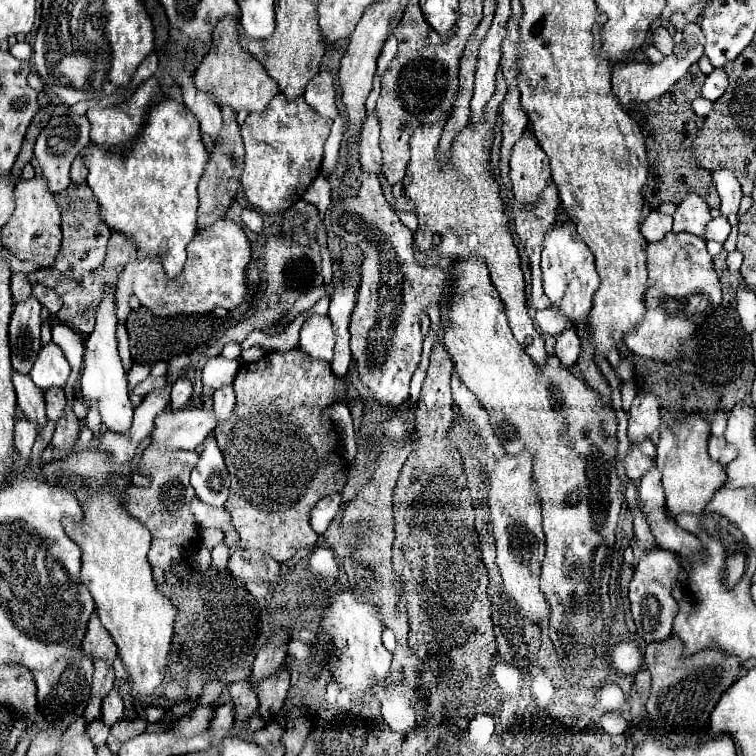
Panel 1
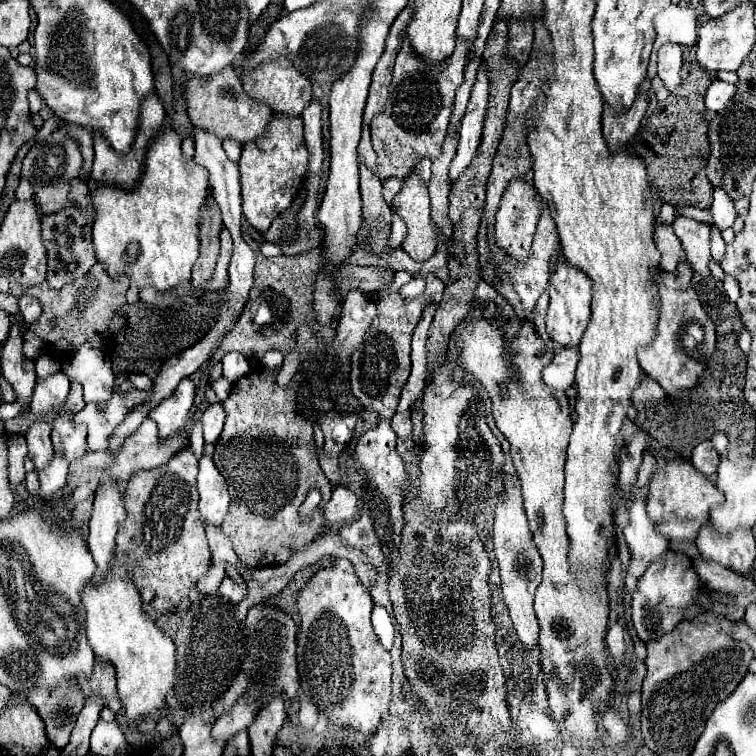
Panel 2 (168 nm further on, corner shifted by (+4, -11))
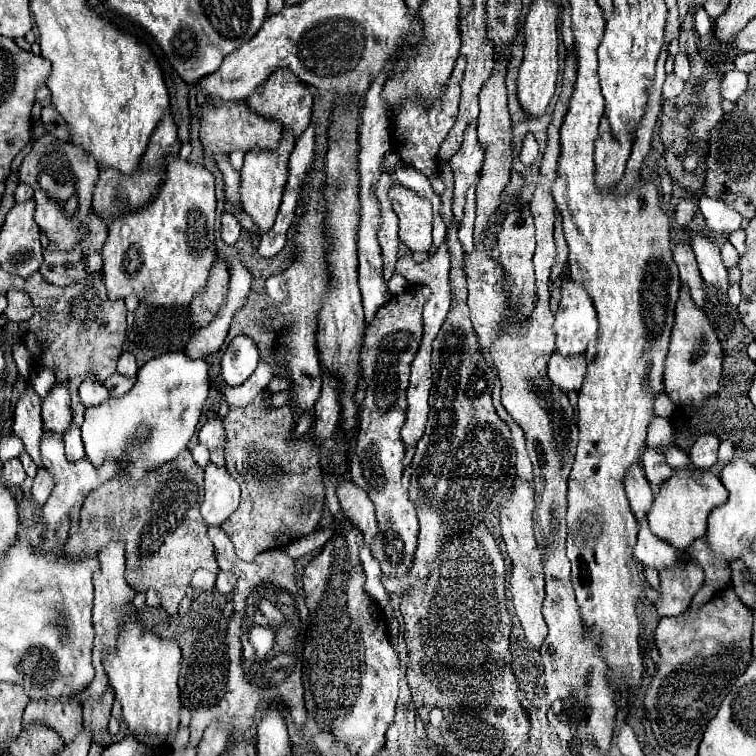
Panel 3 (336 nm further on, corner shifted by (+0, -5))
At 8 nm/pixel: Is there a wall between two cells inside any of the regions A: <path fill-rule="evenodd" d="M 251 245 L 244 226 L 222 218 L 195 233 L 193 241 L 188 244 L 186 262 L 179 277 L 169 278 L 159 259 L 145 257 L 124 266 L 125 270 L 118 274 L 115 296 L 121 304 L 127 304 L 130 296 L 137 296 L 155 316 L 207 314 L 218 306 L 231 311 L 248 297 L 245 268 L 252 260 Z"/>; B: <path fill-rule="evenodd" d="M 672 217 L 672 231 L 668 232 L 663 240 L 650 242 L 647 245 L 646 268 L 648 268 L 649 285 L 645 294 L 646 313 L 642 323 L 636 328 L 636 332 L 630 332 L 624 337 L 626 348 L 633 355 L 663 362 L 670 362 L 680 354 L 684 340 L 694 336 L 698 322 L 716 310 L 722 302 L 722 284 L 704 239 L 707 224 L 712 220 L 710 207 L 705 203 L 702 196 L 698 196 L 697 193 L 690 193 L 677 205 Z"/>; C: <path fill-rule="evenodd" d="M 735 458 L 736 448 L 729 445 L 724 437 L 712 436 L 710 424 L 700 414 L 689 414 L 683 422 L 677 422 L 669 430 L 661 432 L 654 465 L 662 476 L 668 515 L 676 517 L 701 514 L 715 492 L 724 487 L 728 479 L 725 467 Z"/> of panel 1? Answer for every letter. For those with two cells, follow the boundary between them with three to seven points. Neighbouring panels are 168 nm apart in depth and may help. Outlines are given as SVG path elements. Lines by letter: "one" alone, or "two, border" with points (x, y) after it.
A: one
B: two, border (672, 231), (686, 231), (703, 238)
C: two, border (710, 434), (707, 437), (707, 454), (724, 467)

